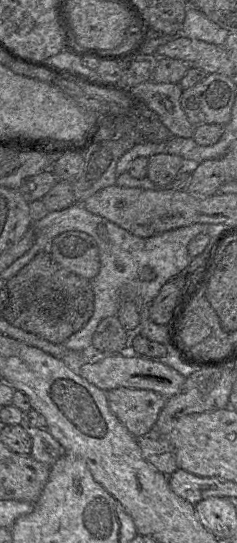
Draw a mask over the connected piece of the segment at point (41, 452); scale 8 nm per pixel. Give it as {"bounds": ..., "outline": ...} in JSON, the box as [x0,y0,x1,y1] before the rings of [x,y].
{"bounds":[20,421,64,467],"outline":[[[24,421],[20,424],[32,439],[30,456],[49,467],[54,465],[64,454],[64,448],[47,431],[46,428],[37,428]]]}

